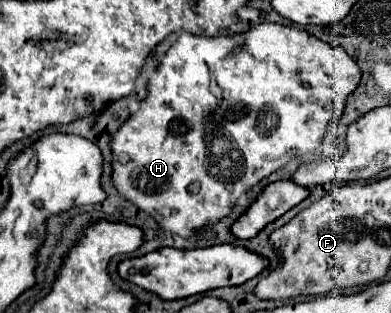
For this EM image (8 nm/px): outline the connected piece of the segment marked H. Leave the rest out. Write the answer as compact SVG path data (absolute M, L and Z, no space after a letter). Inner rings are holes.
M257 24L257 26L249 28L247 32L231 34L231 36L195 36L195 34L179 36L177 42L165 54L163 62L157 66L153 78L155 78L155 82L149 82L145 100L135 110L131 110L129 118L111 134L111 142L109 142L111 156L113 156L113 160L111 160L111 168L113 168L111 180L113 180L113 186L117 188L117 192L125 200L135 204L145 214L153 216L161 224L161 228L165 228L165 230L169 230L173 234L179 234L183 238L189 238L191 234L195 234L193 230L211 226L217 220L221 220L223 216L227 216L231 212L233 204L237 202L233 198L239 198L243 192L247 192L251 186L255 186L261 178L265 178L271 172L285 166L291 158L297 156L301 160L311 160L311 156L323 154L321 138L323 138L329 122L333 118L341 116L347 96L359 84L361 70L347 56L347 52L343 48L321 42L315 36L309 36L305 30L301 30L297 26ZM193 182L199 182L199 192L197 194L189 194L189 184L193 184Z

